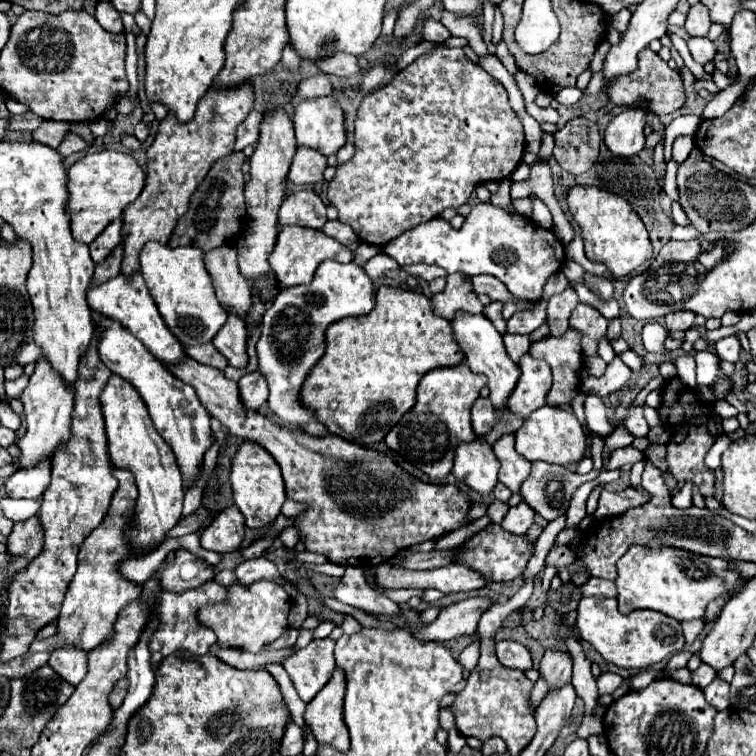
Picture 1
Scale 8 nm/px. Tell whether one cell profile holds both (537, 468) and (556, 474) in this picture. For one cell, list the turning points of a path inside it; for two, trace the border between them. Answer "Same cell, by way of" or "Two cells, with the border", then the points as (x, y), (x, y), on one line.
Same cell, by way of (547, 474)

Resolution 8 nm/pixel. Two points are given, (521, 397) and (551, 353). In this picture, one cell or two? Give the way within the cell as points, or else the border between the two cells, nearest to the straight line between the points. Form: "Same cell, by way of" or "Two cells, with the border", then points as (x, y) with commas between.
Two cells, with the border (529, 352), (534, 359), (545, 361), (551, 367), (553, 375), (553, 385), (547, 396), (547, 404)

